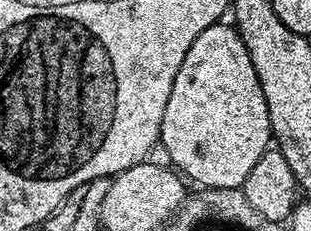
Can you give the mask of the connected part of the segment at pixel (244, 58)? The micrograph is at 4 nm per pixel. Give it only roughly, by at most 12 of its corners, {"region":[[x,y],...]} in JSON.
{"region":[[234,25],[185,52],[159,136],[180,175],[240,189],[273,135]]}

